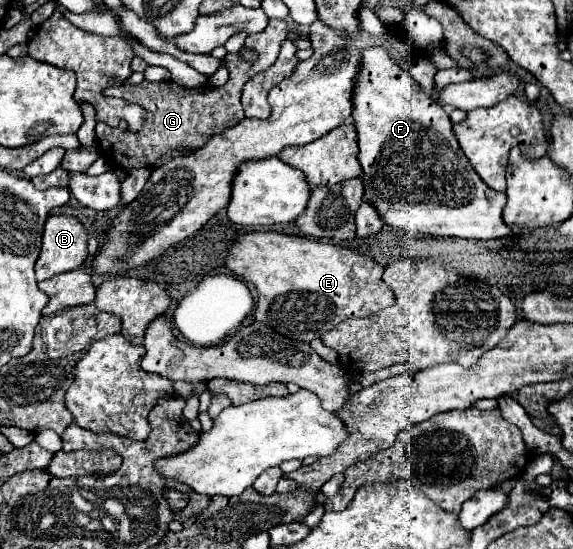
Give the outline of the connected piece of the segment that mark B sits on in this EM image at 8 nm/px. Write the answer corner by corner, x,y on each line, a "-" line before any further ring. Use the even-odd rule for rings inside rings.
48,216
42,250
36,260
36,278
46,280
60,272
80,268
88,256
88,232
74,216

